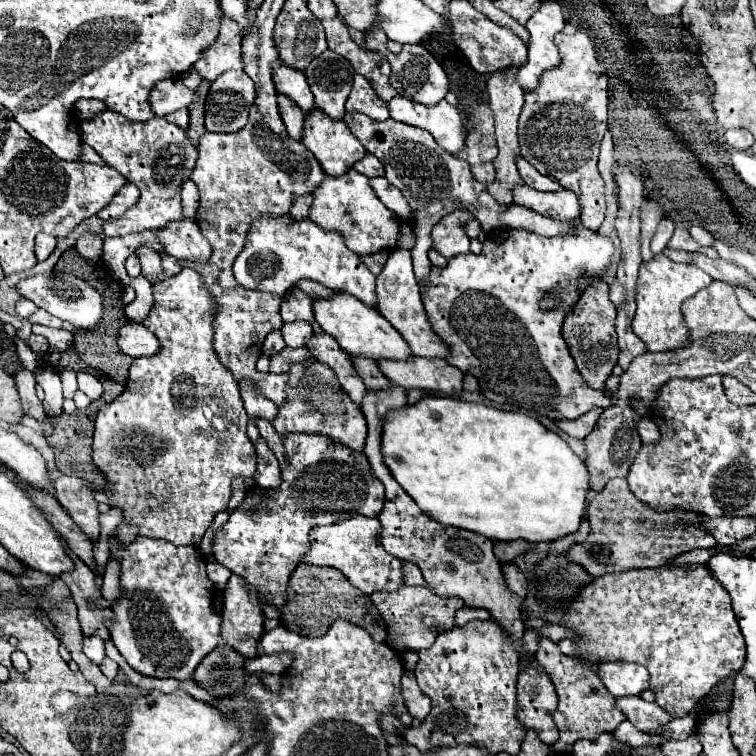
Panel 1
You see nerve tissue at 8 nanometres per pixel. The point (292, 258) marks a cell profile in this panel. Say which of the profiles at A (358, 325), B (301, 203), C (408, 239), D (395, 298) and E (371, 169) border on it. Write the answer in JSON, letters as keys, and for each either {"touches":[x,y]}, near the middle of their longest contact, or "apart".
{"A":{"touches":[355,296]},"B":{"touches":[298,219]},"C":"apart","D":{"touches":[375,291]},"E":"apart"}

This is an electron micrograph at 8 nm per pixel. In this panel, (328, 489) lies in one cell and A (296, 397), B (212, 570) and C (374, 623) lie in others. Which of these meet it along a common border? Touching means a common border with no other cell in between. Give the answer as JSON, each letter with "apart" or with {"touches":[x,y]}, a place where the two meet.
{"A":{"touches":[325,437]},"B":{"touches":[222,565]},"C":{"touches":[289,578]}}

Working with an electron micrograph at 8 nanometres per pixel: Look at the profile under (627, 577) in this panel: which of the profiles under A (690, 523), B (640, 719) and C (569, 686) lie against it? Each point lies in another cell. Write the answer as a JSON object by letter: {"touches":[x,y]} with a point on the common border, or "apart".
{"A":{"touches":[630,570]},"B":{"touches":[663,709]},"C":{"touches":[583,661]}}

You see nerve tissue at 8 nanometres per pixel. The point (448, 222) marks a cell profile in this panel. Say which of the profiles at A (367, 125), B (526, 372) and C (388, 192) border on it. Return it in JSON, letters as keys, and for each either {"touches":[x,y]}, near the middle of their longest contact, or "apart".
{"A":{"touches":[444,216]},"B":{"touches":[458,254]},"C":"apart"}

